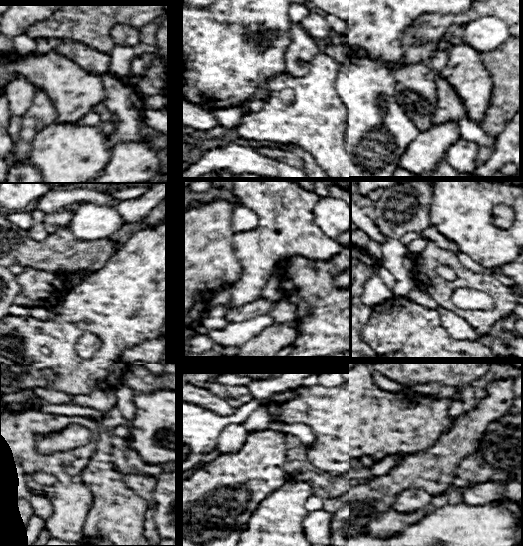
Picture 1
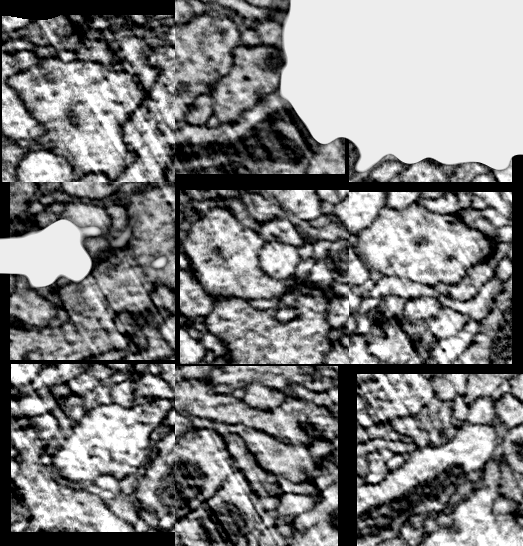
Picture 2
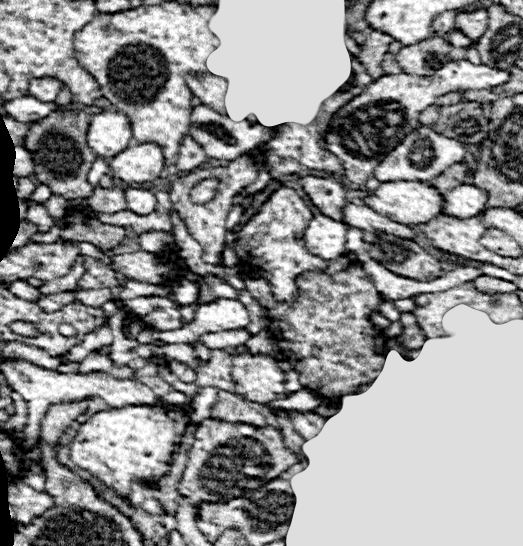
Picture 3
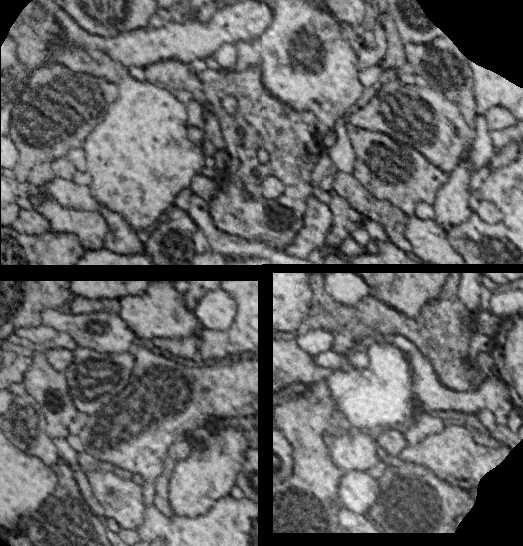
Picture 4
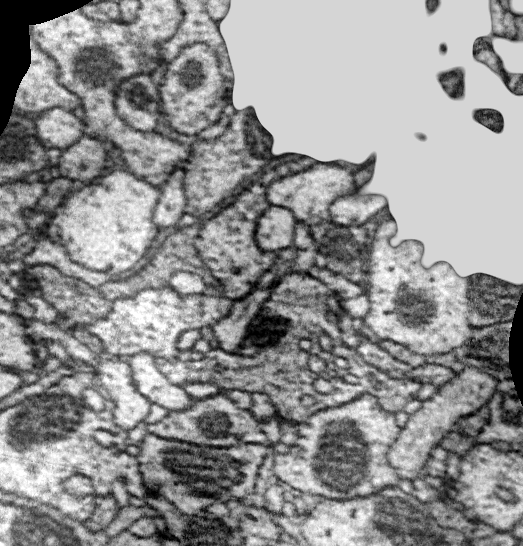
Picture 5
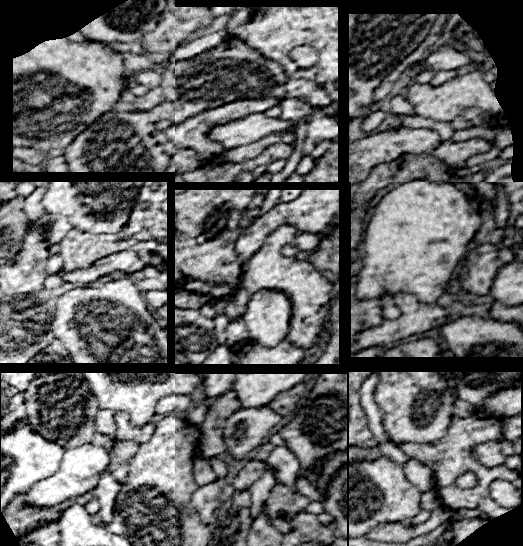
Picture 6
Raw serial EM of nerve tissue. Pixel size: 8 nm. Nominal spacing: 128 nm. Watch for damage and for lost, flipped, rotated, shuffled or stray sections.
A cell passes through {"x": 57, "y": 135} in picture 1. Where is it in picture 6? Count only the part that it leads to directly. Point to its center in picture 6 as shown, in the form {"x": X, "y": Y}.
{"x": 517, "y": 283}

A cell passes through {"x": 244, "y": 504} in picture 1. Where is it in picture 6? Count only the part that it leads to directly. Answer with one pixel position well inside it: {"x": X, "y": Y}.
{"x": 193, "y": 133}

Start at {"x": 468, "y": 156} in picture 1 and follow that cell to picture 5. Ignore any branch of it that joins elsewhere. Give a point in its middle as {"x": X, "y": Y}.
{"x": 354, "y": 210}

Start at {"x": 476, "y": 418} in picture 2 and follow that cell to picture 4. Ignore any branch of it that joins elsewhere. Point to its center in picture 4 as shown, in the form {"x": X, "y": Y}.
{"x": 139, "y": 155}

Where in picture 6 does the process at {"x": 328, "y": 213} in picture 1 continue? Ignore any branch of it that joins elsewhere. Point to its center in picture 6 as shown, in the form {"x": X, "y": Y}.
{"x": 266, "y": 315}

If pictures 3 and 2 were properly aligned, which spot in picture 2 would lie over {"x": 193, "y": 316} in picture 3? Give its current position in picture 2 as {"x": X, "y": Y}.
{"x": 145, "y": 333}

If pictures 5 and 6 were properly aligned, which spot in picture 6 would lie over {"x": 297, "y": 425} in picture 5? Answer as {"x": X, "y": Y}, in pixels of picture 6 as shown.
{"x": 166, "y": 149}

